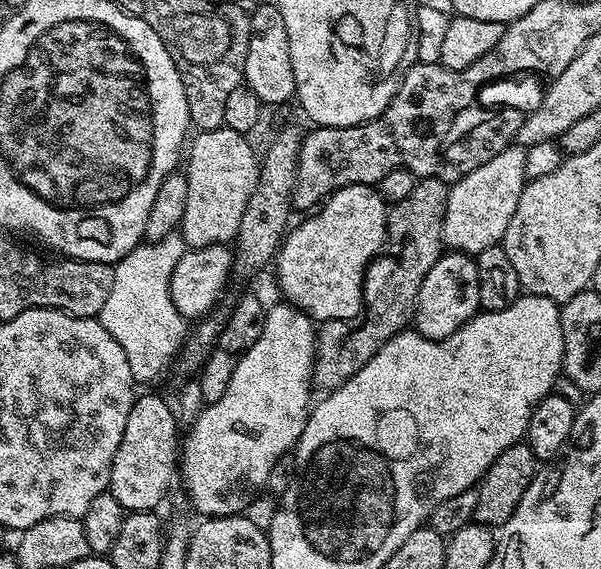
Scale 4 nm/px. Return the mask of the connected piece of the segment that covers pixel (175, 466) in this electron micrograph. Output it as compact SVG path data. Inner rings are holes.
M150 393L147 397L139 396L128 415L128 427L124 427L124 439L120 439L120 447L116 447L116 459L112 459L110 468L109 493L114 496L120 507L132 513L149 513L157 510L158 504L166 497L170 484L176 481L180 469L180 433L178 437L179 418L175 410L162 397Z

